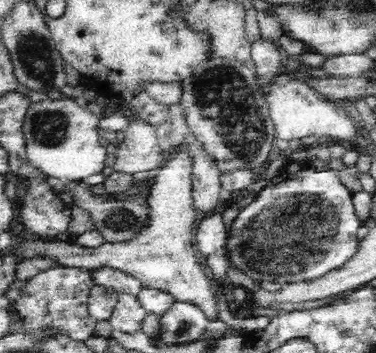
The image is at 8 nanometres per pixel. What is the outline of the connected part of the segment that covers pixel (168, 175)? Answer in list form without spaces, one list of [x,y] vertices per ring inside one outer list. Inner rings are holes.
[[[180,145],[180,151],[174,157],[162,162],[154,184],[150,186],[150,194],[146,202],[150,205],[151,222],[146,229],[130,241],[116,244],[104,244],[99,248],[87,248],[78,244],[66,244],[38,240],[25,243],[19,247],[19,254],[23,258],[32,256],[50,256],[59,260],[61,267],[75,267],[89,270],[108,266],[116,268],[134,276],[145,288],[162,290],[172,296],[175,302],[192,304],[202,311],[210,322],[220,320],[219,306],[216,306],[211,281],[204,273],[194,255],[193,238],[195,219],[198,215],[193,207],[191,189],[192,165],[185,147]]]

